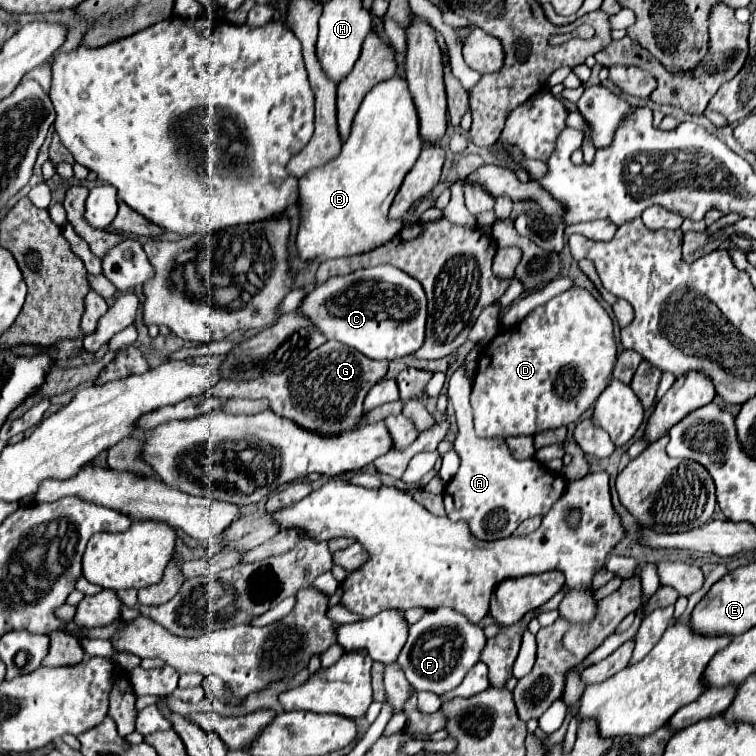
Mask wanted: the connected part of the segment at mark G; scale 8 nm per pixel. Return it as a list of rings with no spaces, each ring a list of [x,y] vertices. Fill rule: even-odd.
[[[327,341],[297,365],[283,369],[281,373],[267,373],[251,381],[221,379],[217,385],[205,391],[211,397],[235,399],[267,399],[269,409],[283,419],[291,419],[305,431],[319,435],[339,435],[343,431],[353,431],[361,425],[363,399],[369,389],[381,381],[387,373],[387,361],[367,359],[361,353],[343,347],[339,341]]]

